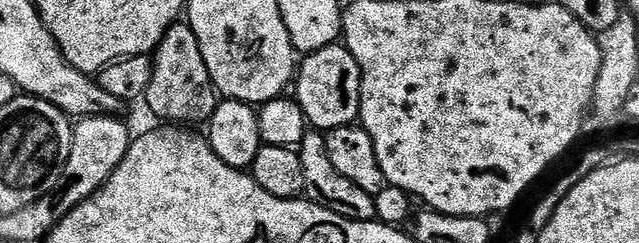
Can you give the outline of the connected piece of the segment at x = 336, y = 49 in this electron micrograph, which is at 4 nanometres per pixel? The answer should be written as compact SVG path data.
M335 42L327 48L309 53L301 61L296 72L296 99L306 115L306 123L314 130L329 130L359 119L360 98L362 97L362 75L356 58L341 43Z

